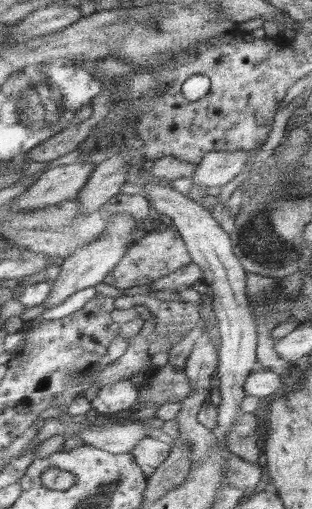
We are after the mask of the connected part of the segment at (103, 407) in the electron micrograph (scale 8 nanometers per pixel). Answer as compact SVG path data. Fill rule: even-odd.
M125 380L113 384L103 385L93 398L91 407L99 414L116 415L123 409L138 403L140 386L138 381Z

